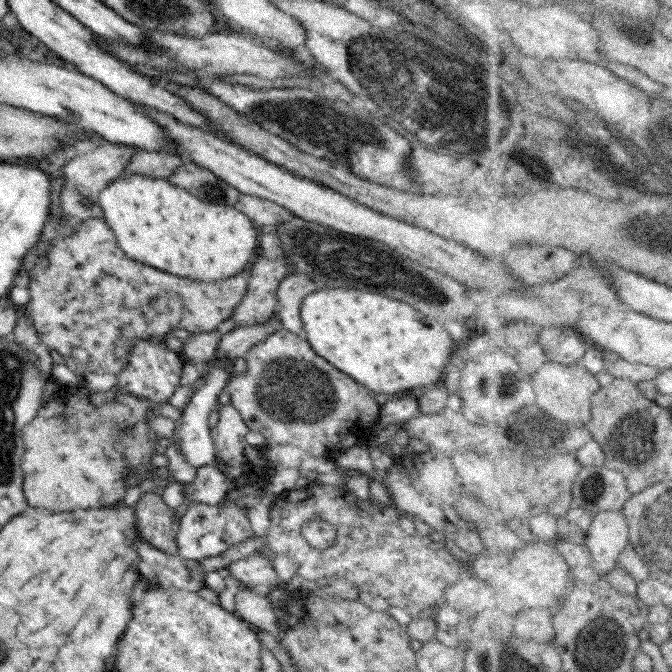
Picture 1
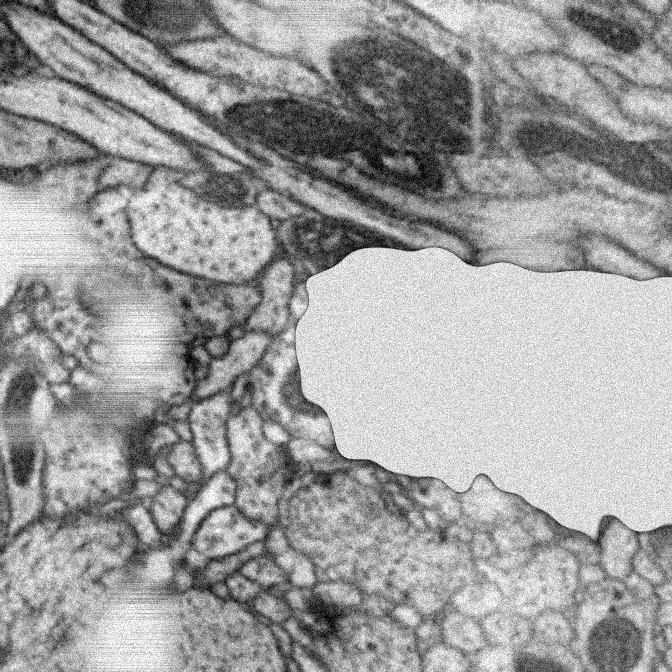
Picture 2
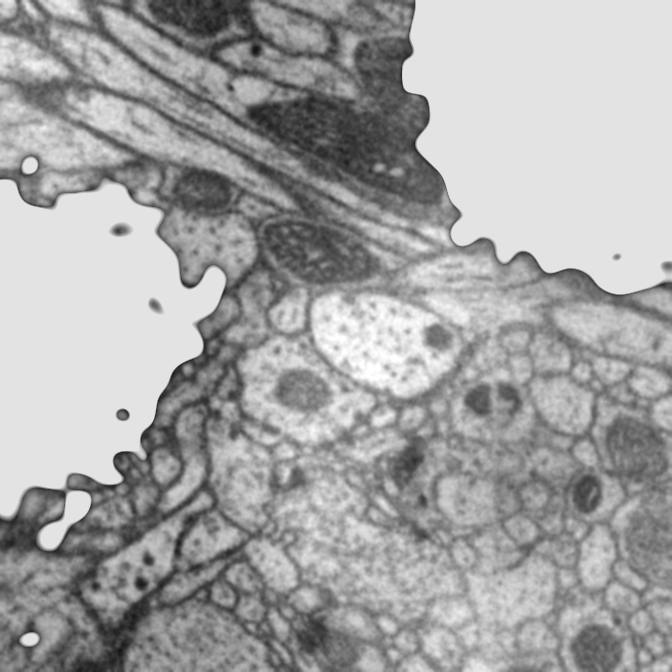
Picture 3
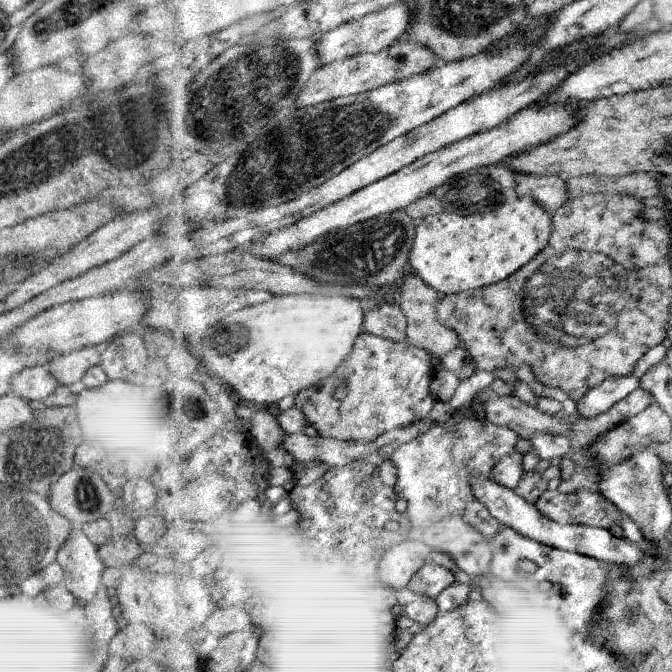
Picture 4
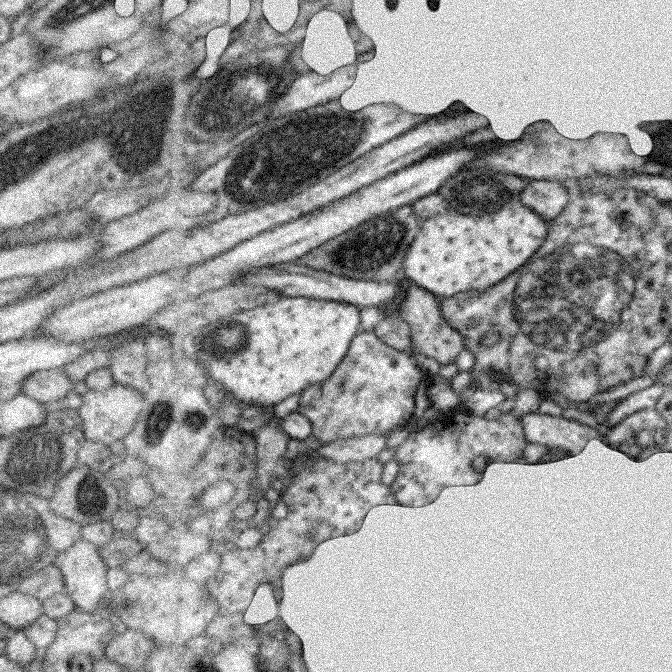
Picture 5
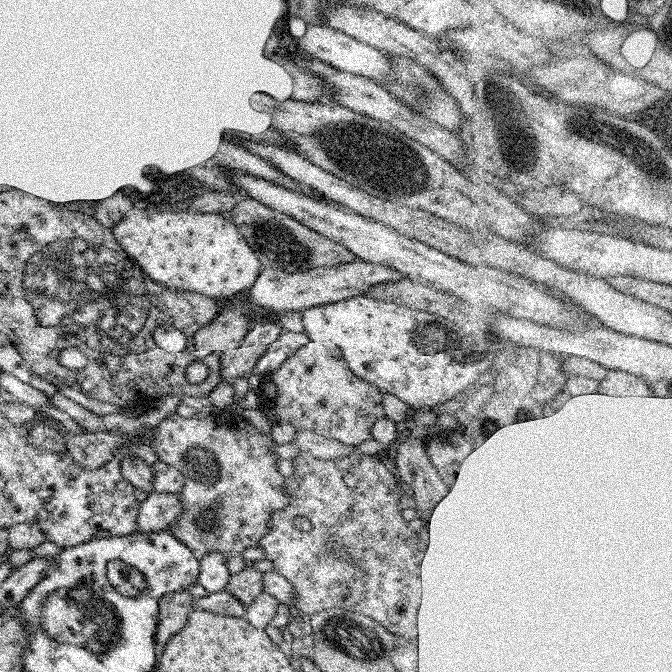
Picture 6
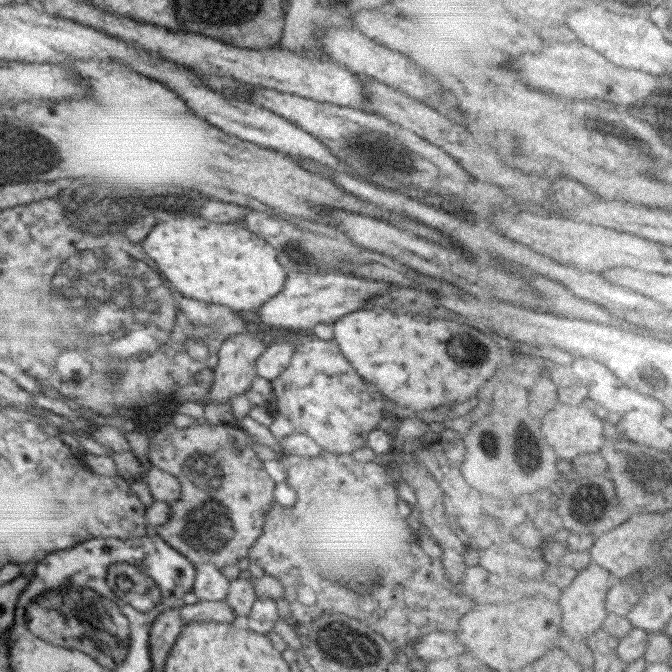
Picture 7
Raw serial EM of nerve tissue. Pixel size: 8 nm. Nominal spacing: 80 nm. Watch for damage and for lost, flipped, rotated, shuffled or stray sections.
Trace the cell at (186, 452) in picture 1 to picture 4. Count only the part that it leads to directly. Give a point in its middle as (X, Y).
(504, 504)

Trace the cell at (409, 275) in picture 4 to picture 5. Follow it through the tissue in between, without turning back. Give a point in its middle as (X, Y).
(431, 337)

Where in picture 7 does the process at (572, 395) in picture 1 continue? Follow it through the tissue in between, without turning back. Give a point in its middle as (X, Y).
(573, 430)

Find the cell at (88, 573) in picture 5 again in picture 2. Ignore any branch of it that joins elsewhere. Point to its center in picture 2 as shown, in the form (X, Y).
(619, 544)

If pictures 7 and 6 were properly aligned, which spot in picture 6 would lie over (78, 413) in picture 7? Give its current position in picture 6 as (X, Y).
(80, 407)

